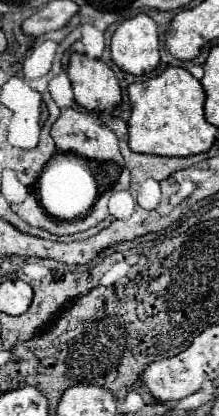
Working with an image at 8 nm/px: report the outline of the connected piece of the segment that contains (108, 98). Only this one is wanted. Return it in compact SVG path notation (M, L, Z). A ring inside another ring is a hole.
M73 52L69 58L67 76L73 84L75 102L87 110L111 112L121 102L119 80L99 58Z

